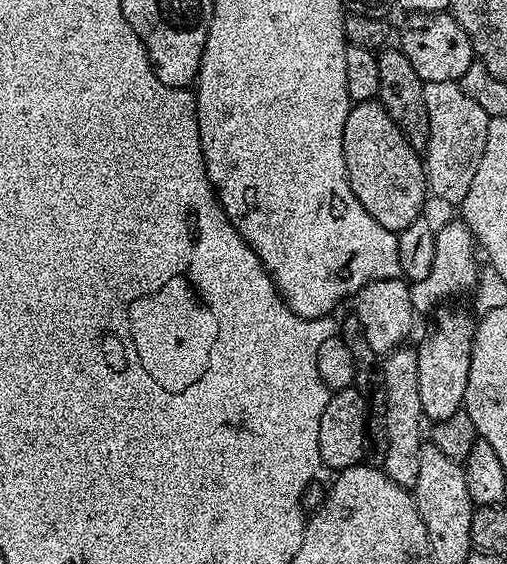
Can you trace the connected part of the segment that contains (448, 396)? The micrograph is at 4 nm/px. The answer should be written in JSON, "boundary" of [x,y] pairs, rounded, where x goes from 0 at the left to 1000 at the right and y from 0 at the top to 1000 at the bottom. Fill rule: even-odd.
{"boundary":[[[872,543],[862,548],[860,559],[864,559],[864,562],[856,567],[856,583],[834,599],[832,612],[822,612],[821,617],[824,628],[824,654],[828,656],[828,713],[832,715],[832,736],[848,748],[862,748],[876,741],[892,741],[892,734],[913,729],[919,693],[923,691],[923,656],[931,649],[931,613],[935,612],[935,585],[939,580],[937,562],[927,562],[911,546],[884,544],[886,543]]]}

